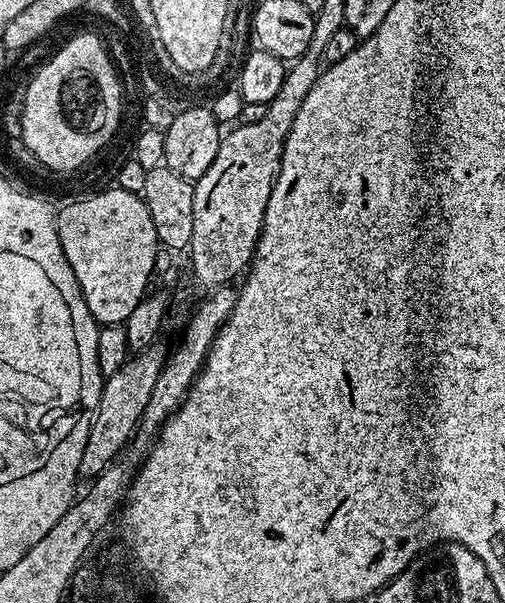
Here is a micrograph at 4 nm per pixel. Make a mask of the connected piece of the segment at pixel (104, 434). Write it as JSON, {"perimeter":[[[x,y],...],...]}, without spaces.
{"perimeter":[[[157,345],[133,354],[118,369],[118,373],[107,376],[104,380],[102,397],[98,401],[98,409],[94,421],[90,425],[90,433],[86,437],[85,449],[81,452],[82,465],[80,474],[88,481],[95,480],[97,475],[105,471],[111,463],[120,458],[124,447],[137,434],[142,413],[146,413],[146,405],[150,405],[150,397],[154,393],[154,385],[162,373],[166,362],[166,351]]]}

